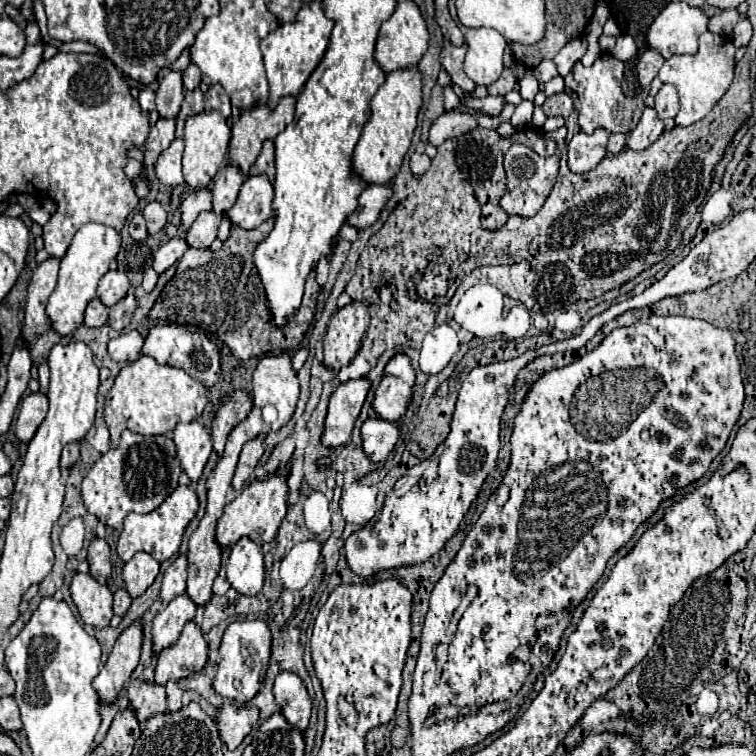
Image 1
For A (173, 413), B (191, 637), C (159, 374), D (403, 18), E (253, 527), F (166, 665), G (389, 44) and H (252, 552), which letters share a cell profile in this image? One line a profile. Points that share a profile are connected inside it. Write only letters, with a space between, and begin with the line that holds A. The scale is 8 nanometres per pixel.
A C
B F
D G
E
H

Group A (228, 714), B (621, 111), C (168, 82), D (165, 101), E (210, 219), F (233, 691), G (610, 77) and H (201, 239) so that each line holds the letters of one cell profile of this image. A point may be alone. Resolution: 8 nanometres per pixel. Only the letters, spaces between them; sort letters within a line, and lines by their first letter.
A
B G
C D
E H
F

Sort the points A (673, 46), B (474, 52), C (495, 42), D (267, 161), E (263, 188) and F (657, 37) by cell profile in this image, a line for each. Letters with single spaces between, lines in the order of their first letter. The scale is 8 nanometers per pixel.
A F
B C
D
E

